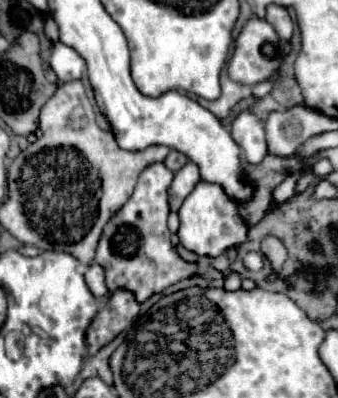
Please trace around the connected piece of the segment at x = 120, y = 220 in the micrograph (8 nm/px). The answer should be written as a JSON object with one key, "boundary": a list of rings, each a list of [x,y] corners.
{"boundary":[[[151,163],[149,167],[145,167],[129,201],[103,227],[103,235],[95,253],[95,263],[105,269],[109,293],[115,293],[117,289],[127,289],[135,295],[139,303],[143,303],[151,295],[157,295],[177,281],[195,275],[197,265],[183,261],[169,241],[171,233],[167,229],[167,189],[171,181],[173,173],[163,163]]]}

